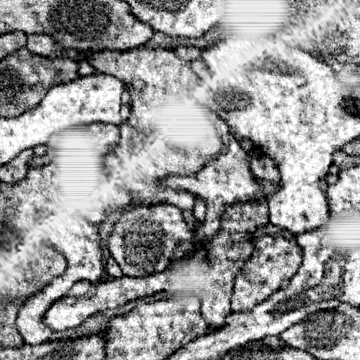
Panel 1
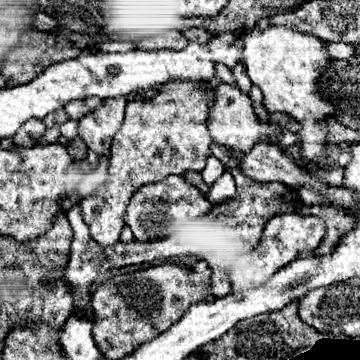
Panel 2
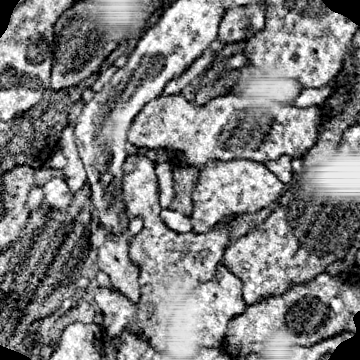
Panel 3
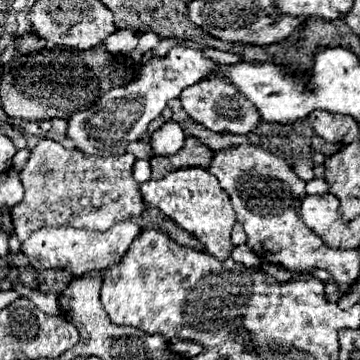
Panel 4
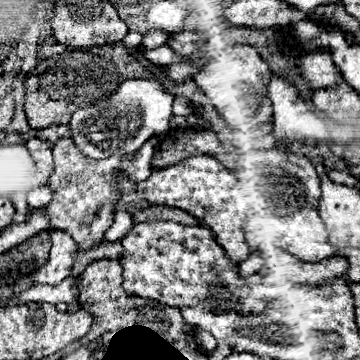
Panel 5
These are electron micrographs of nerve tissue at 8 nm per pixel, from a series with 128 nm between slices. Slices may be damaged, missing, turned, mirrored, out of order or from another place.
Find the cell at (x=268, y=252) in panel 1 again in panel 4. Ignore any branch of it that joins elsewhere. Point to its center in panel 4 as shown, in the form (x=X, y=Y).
(x=62, y=249)

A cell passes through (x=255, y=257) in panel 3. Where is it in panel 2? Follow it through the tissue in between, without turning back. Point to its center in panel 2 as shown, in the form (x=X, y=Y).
(x=133, y=307)

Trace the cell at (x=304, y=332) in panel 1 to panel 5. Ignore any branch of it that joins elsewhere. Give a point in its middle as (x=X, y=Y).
(x=28, y=334)

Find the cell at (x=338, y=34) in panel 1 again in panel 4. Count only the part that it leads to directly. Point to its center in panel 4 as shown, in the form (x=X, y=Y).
(x=65, y=14)

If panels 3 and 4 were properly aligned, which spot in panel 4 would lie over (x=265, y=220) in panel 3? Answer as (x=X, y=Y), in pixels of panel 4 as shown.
(x=192, y=251)

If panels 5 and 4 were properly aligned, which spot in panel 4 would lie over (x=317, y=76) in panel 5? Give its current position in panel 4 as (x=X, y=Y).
(x=314, y=94)

